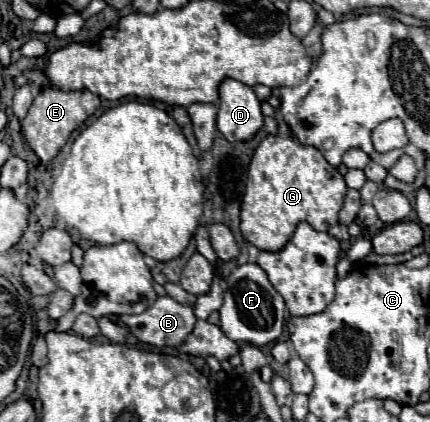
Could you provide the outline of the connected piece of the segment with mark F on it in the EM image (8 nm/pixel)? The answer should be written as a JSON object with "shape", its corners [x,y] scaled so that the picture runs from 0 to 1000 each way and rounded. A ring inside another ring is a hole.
{"shape":[[[565,626],[551,630],[528,659],[528,687],[519,701],[519,725],[509,730],[514,744],[514,782],[542,810],[565,810],[584,820],[616,820],[644,810],[658,787],[663,768],[663,711],[658,701],[630,678],[616,640],[598,626]]]}

